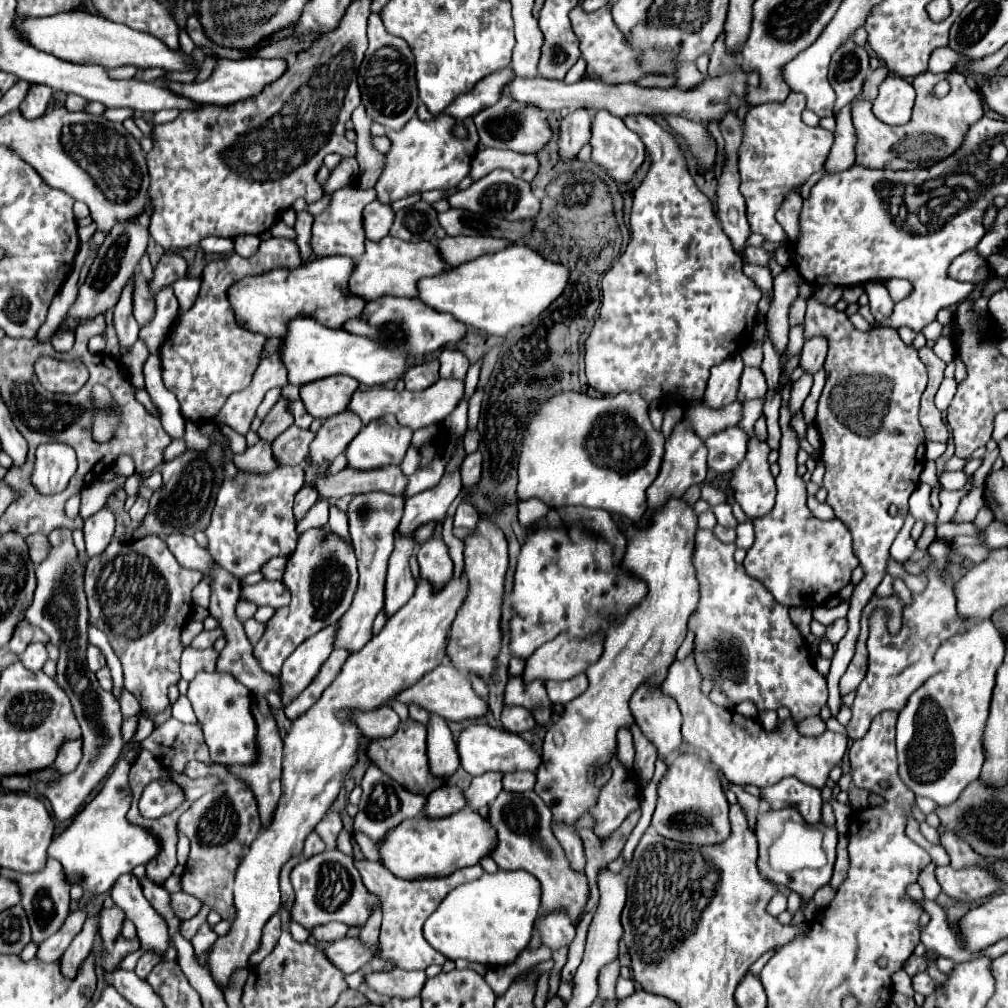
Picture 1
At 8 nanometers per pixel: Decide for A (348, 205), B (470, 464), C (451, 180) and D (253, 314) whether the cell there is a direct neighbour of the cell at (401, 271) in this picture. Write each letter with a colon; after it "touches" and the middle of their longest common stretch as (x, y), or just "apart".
A: touches (362, 251)
B: apart
C: apart
D: touches (348, 287)

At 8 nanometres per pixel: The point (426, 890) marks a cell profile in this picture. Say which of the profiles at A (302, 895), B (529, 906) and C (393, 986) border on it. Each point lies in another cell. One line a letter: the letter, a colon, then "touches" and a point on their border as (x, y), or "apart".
A: touches (365, 886)
B: touches (434, 911)
C: touches (410, 969)

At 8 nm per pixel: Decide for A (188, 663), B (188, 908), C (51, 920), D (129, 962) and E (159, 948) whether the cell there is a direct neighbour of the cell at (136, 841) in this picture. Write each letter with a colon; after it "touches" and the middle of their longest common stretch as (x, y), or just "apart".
A: apart
B: apart
C: touches (62, 867)
D: apart
E: touches (118, 878)

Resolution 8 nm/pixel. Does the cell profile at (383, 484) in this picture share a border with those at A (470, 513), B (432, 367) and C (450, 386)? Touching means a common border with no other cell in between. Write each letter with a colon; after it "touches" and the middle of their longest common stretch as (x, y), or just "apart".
A: apart
B: apart
C: apart

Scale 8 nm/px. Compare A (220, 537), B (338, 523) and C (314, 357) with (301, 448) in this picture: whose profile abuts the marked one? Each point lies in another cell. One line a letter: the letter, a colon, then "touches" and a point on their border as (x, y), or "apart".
A: touches (291, 465)
B: apart
C: apart

